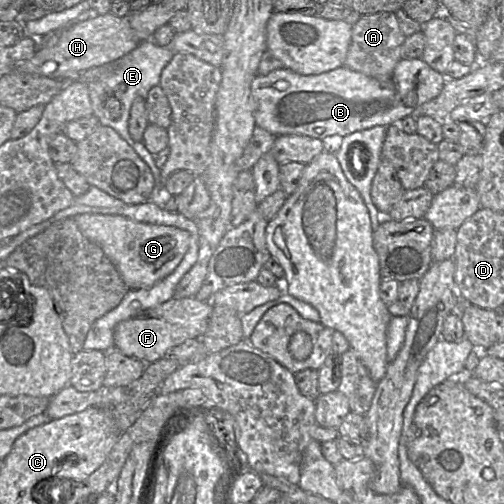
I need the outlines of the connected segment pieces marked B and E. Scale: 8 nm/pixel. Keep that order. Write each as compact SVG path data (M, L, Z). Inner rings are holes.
M402 58L395 66L393 81L394 89L388 89L375 78L345 66L318 75L301 75L287 68L274 70L265 76L256 75L251 83L255 123L275 136L305 135L325 143L336 143L356 131L378 125L388 127L398 124L406 116L412 115L417 107L436 98L447 78L420 58Z
M143 40L132 51L121 58L98 67L92 67L78 78L78 81L87 83L93 114L98 118L101 125L109 126L136 151L139 157L149 166L156 185L160 185L160 168L155 165L154 154L145 147L143 141L134 141L129 133L129 117L132 103L136 98L145 98L151 88L160 84L161 72L171 61L174 51L169 47L157 45L152 40ZM114 97L121 103L121 114L118 118L112 118L106 103L107 99Z

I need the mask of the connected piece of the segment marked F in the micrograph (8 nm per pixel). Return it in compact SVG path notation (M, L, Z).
M194 296L172 298L119 322L114 328L114 347L124 355L135 357L146 364L156 362L166 357L171 348L188 339L200 338L207 329L212 308L211 302L197 300Z

